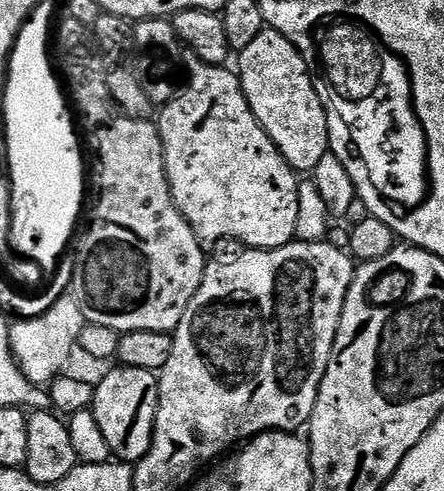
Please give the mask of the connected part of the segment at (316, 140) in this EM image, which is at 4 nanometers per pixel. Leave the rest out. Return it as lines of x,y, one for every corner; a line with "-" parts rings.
266,27
237,57
238,82
242,84
248,107
252,107
252,115
256,115
260,127
264,127
286,162
299,174
306,175
328,157
330,136
324,103
316,95
314,77
300,51
287,37

